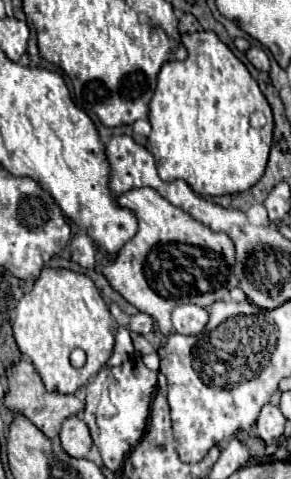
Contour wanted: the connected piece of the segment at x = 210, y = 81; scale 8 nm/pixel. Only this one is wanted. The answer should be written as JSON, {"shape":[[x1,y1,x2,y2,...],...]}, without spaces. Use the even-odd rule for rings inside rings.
{"shape":[[213,30,183,34,181,40,189,56,181,62,173,60,161,66,157,88,149,102,149,122,153,128,149,134,149,148,155,156,157,172,165,182,183,178,201,196,245,192,263,176,267,166,274,128,271,108,247,66,217,38],[255,110,261,110,267,116,267,124,259,130,249,124,249,116]]}

